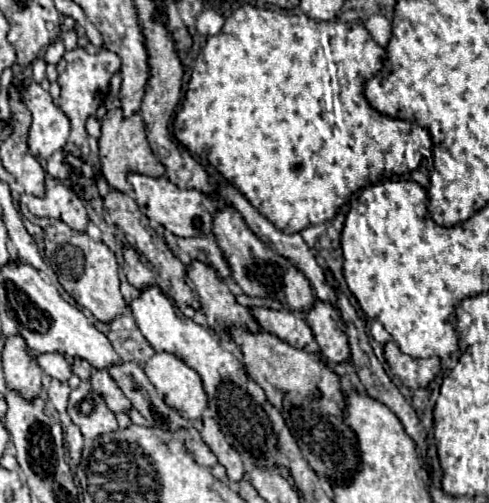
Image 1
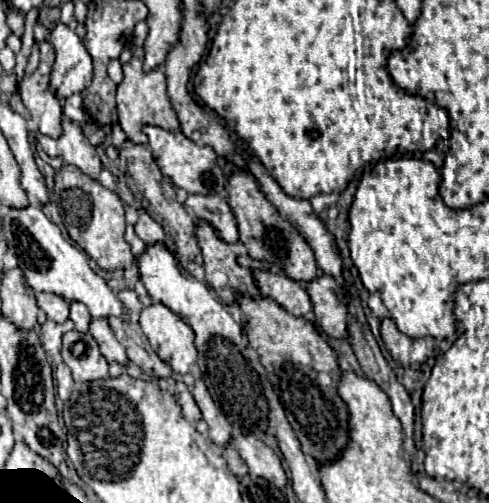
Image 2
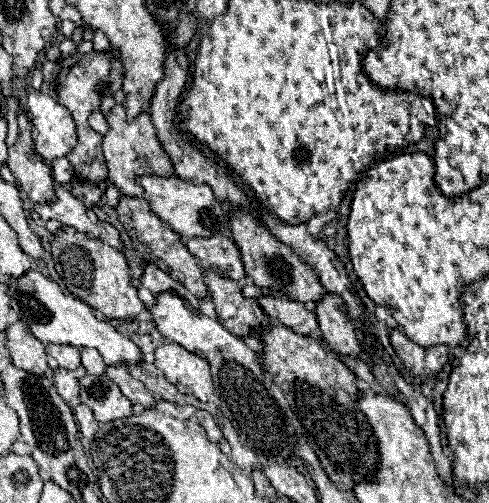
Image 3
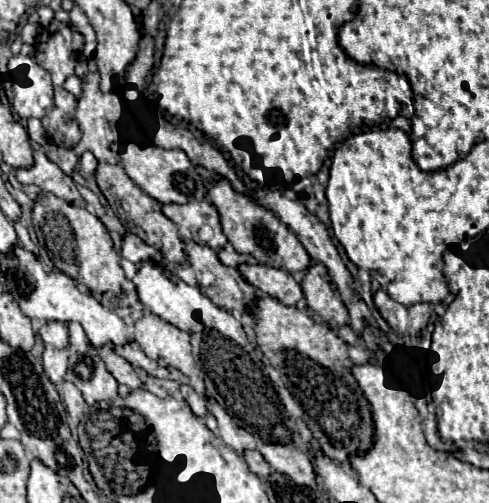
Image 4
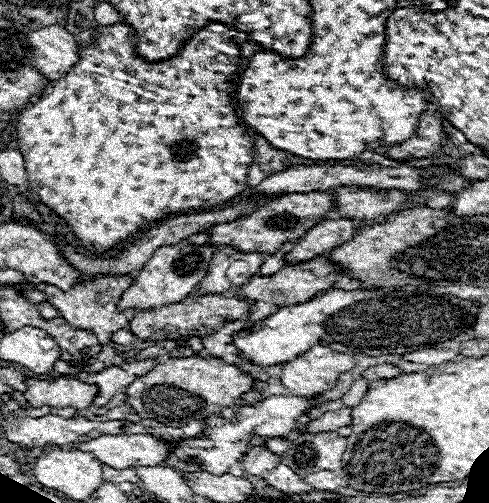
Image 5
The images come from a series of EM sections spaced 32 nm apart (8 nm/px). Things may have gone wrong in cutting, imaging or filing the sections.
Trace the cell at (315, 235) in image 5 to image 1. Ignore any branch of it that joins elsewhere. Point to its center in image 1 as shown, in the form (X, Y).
(284, 325)

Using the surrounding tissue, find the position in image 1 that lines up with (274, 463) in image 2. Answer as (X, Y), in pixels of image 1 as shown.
(293, 498)

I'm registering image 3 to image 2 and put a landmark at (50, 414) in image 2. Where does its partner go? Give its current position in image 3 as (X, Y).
(76, 454)

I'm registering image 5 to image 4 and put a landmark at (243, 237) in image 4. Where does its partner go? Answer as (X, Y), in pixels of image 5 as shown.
(265, 240)

